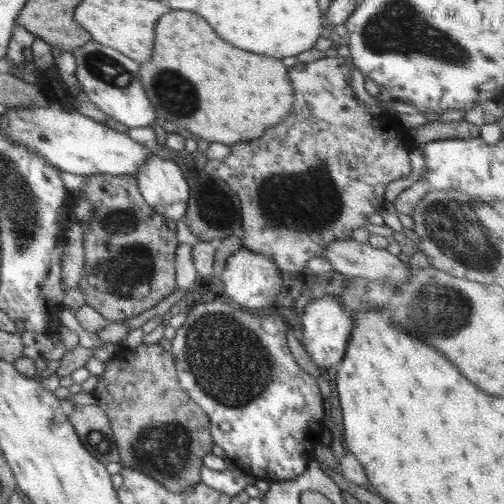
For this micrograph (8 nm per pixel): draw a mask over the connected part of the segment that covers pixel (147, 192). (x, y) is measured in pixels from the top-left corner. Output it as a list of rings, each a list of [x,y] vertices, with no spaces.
[[[156,155],[138,168],[137,188],[154,212],[170,220],[181,220],[190,199],[189,186],[181,168]]]

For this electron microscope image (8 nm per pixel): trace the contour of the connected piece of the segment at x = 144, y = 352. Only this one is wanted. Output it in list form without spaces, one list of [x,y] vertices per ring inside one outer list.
[[[165,343],[148,346],[140,344],[135,348],[120,345],[115,357],[105,363],[104,373],[97,376],[92,395],[97,399],[98,406],[108,415],[122,466],[149,474],[173,493],[180,493],[186,487],[202,483],[200,469],[203,458],[211,453],[214,445],[210,421],[206,412],[181,389],[175,359]]]

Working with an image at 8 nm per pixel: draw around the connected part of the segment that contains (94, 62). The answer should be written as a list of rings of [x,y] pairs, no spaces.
[[[94,40],[78,46],[72,51],[72,55],[76,61],[76,80],[80,84],[80,90],[86,92],[103,113],[129,129],[150,127],[158,120],[156,109],[140,81],[140,61],[132,60],[118,50],[98,44]]]

